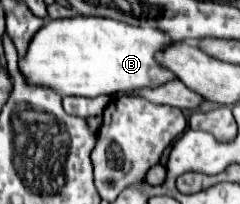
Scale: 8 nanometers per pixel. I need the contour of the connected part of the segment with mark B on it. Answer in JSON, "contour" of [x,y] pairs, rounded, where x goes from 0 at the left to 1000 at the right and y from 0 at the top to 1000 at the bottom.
{"contour":[[[300,78],[208,98],[133,186],[108,265],[75,284],[83,363],[125,422],[192,422],[258,471],[417,471],[642,431],[725,392],[708,343],[650,314],[642,265],[717,196],[650,137],[583,137],[458,88]]]}

